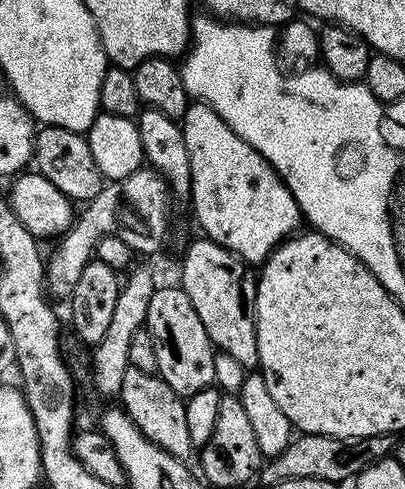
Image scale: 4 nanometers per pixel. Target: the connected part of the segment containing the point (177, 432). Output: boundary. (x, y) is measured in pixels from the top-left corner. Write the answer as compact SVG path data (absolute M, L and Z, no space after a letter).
M132 368L124 371L124 383L120 383L117 400L122 412L129 415L134 426L156 447L168 451L168 455L183 459L189 458L190 452L195 452L196 446L192 443L184 416L185 400L176 395L176 391L172 391L172 387L168 387L168 383L164 383L157 373Z

